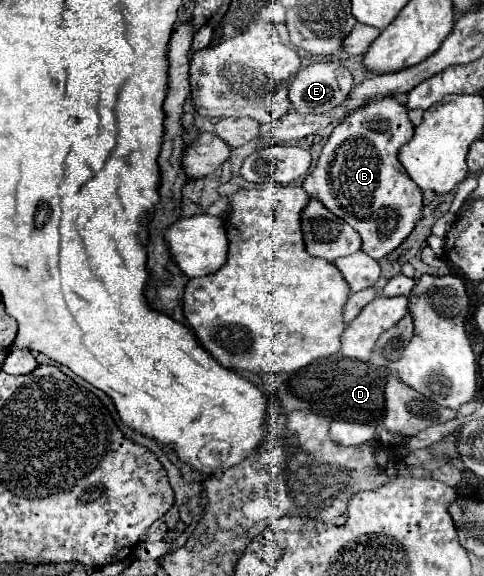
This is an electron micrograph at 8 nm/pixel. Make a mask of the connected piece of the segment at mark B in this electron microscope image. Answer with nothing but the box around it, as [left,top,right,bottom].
[302,96,422,260]

